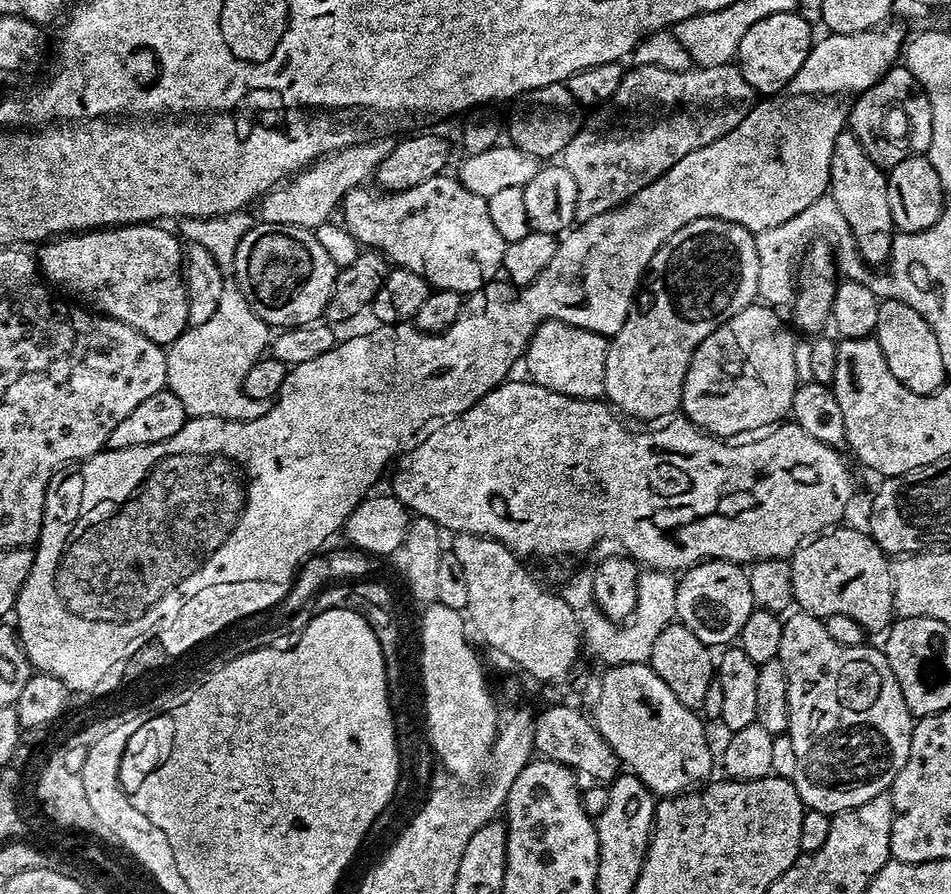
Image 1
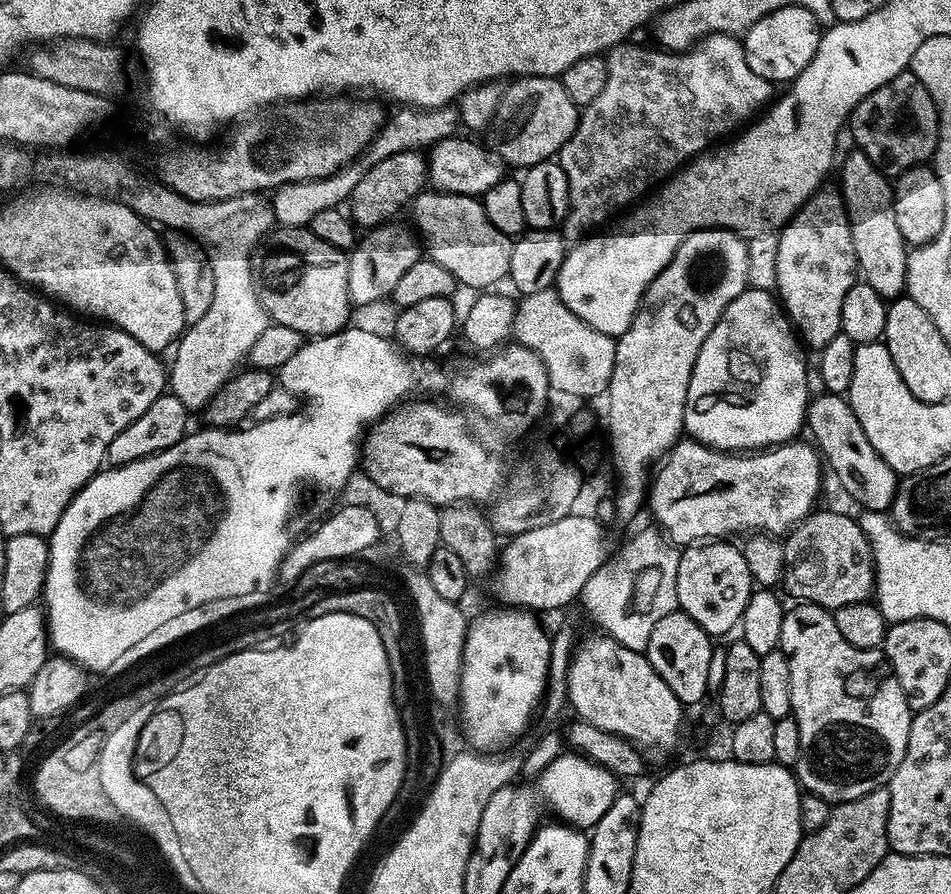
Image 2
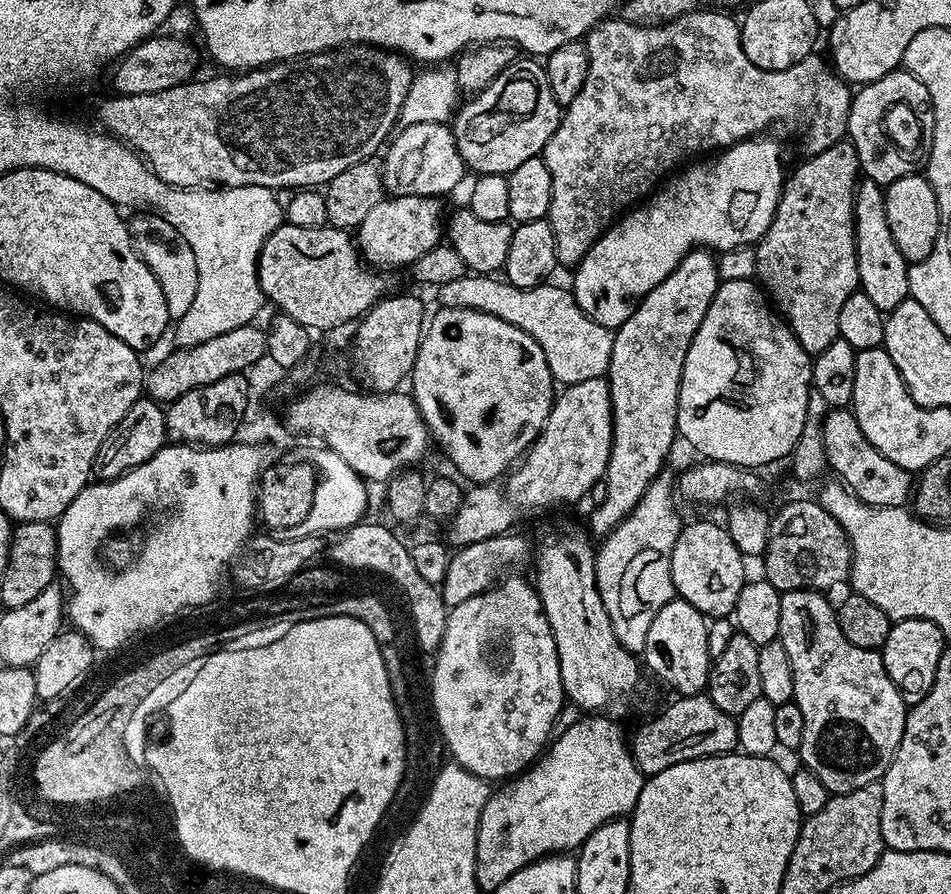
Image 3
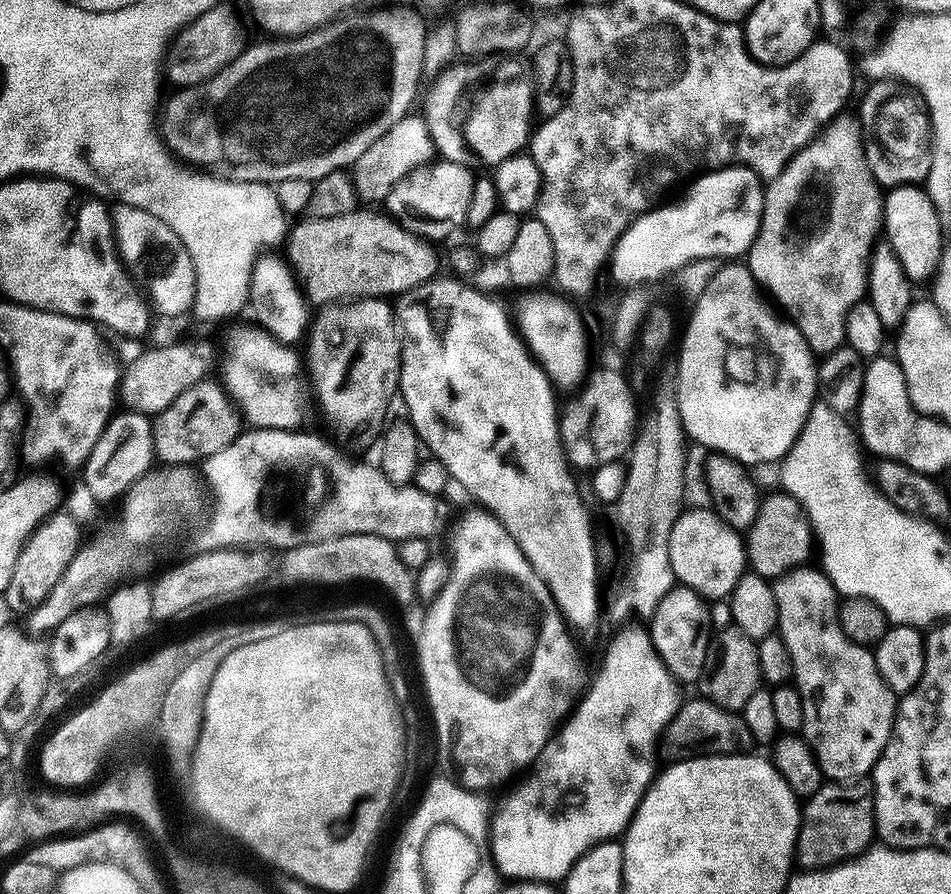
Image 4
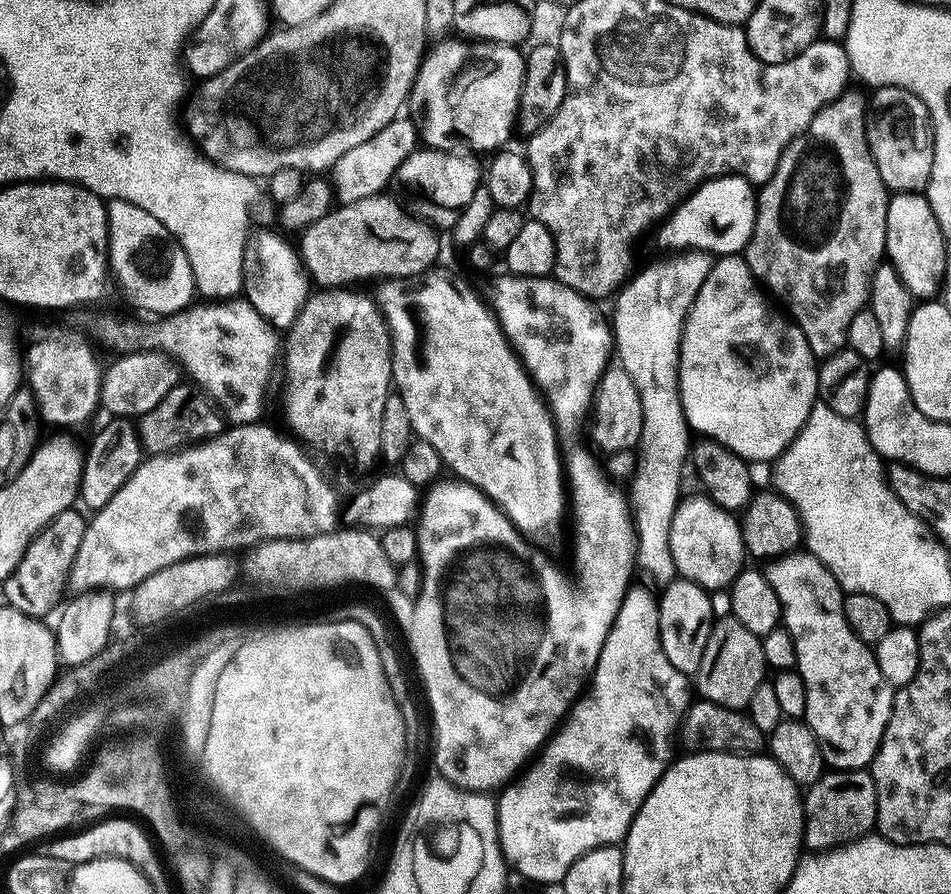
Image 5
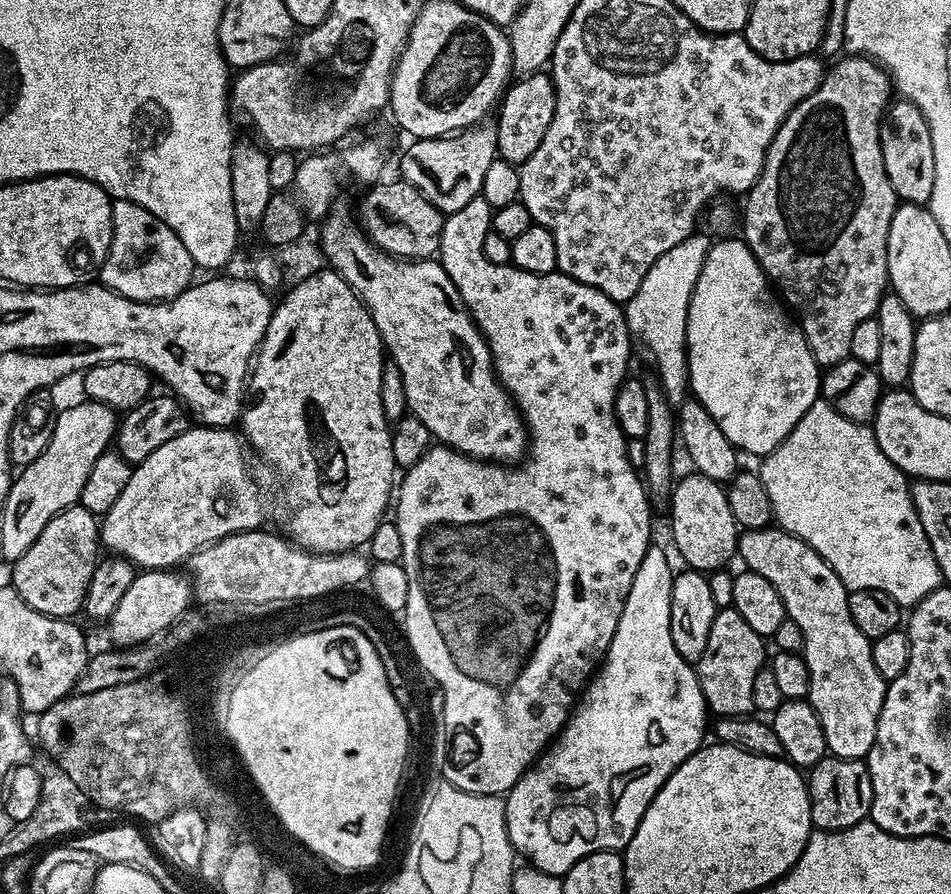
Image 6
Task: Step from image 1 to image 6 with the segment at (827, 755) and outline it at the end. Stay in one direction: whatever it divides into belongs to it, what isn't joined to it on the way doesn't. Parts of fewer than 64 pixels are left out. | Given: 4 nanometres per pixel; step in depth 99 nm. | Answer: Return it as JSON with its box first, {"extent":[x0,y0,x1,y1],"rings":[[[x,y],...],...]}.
{"extent":[738,526,888,760],"rings":[[[779,526],[741,531],[738,536],[738,556],[744,559],[743,567],[747,571],[762,574],[762,578],[766,578],[766,582],[778,590],[787,619],[794,621],[798,630],[802,630],[802,655],[810,670],[810,690],[806,699],[818,714],[818,722],[826,734],[828,752],[838,758],[864,760],[874,746],[878,714],[882,710],[888,684],[882,674],[878,674],[878,666],[874,666],[872,641],[862,634],[862,630],[858,630],[858,626],[854,626],[854,618],[850,618],[847,586],[809,544],[797,536],[791,536]]]}

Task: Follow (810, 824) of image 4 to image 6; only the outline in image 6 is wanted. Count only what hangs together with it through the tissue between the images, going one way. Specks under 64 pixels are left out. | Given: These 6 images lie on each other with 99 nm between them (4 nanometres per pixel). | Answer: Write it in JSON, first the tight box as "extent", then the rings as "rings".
{"extent":[806,754,874,831],"rings":[[[825,754],[810,769],[806,779],[812,822],[819,831],[846,830],[871,817],[874,786],[870,782],[870,770],[864,760],[847,760]]]}

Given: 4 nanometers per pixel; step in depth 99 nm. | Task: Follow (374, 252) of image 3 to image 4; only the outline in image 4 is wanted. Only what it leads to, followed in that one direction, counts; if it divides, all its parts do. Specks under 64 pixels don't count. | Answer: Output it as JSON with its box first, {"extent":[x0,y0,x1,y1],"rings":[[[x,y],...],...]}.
{"extent":[386,159,474,242],"rings":[[[445,159],[433,163],[431,167],[417,168],[408,178],[398,182],[394,190],[390,190],[386,201],[387,215],[399,221],[413,235],[429,242],[437,242],[443,236],[450,235],[455,228],[463,229],[470,206],[474,179],[472,171],[467,164],[456,164]]]}

